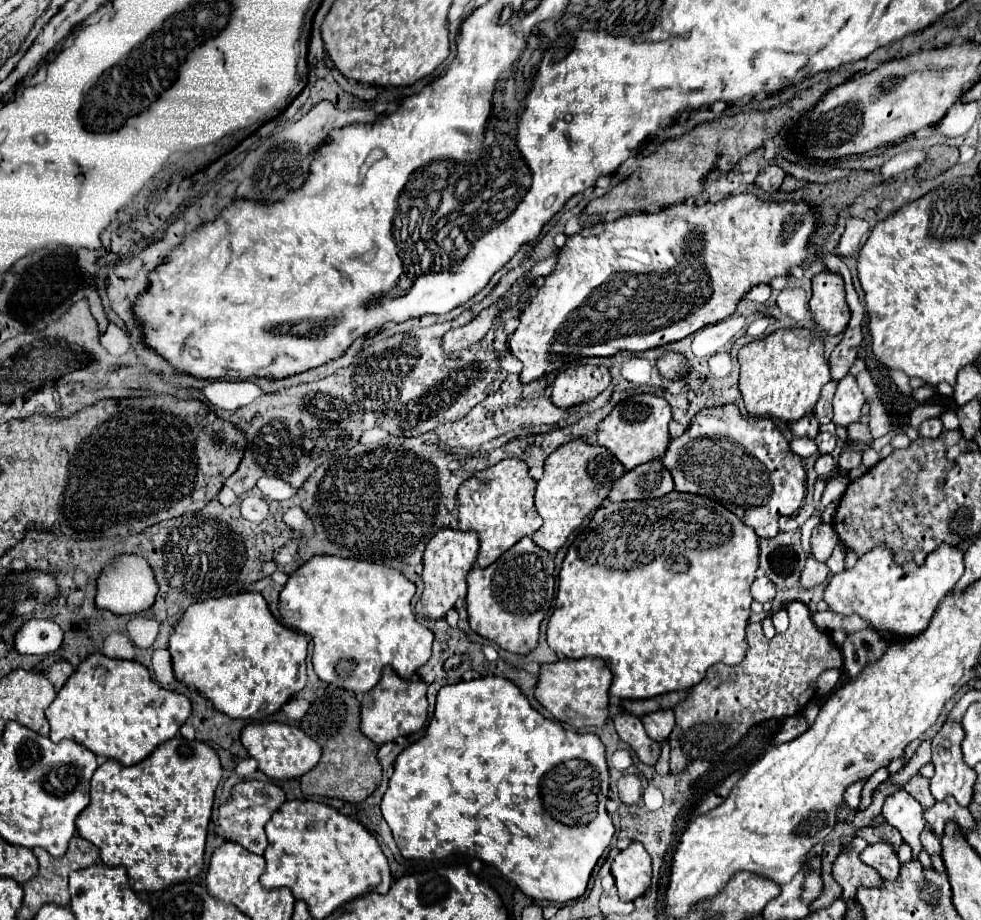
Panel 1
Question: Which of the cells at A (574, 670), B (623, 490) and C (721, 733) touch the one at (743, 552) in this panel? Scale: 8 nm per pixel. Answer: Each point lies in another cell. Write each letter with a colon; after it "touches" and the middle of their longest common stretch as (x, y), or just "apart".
A: touches (601, 660)
B: touches (642, 498)
C: touches (723, 662)

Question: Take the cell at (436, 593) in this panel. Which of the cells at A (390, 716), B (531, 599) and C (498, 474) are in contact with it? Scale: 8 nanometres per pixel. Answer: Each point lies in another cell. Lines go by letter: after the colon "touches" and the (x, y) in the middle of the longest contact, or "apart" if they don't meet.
A: apart
B: touches (466, 582)
C: touches (477, 538)

